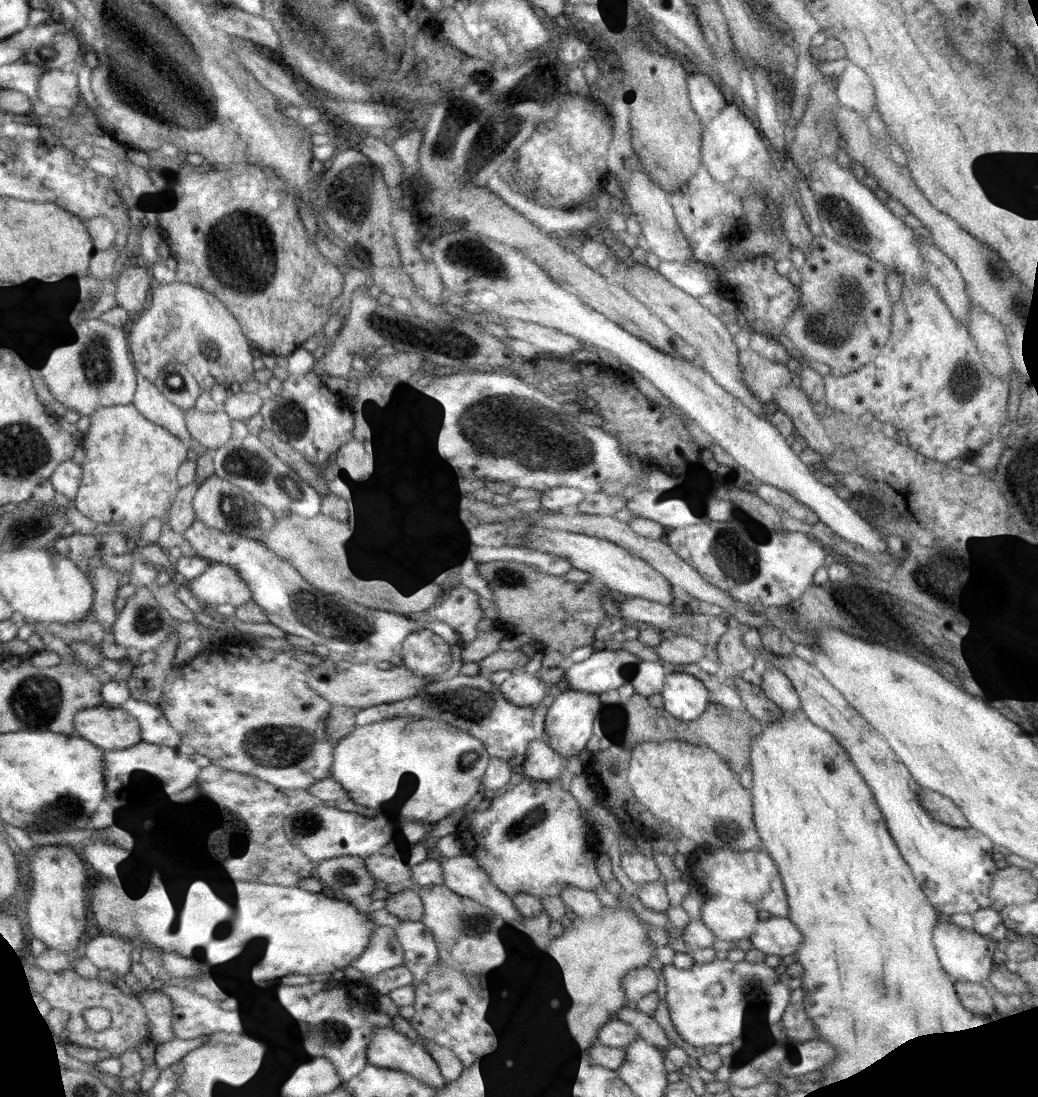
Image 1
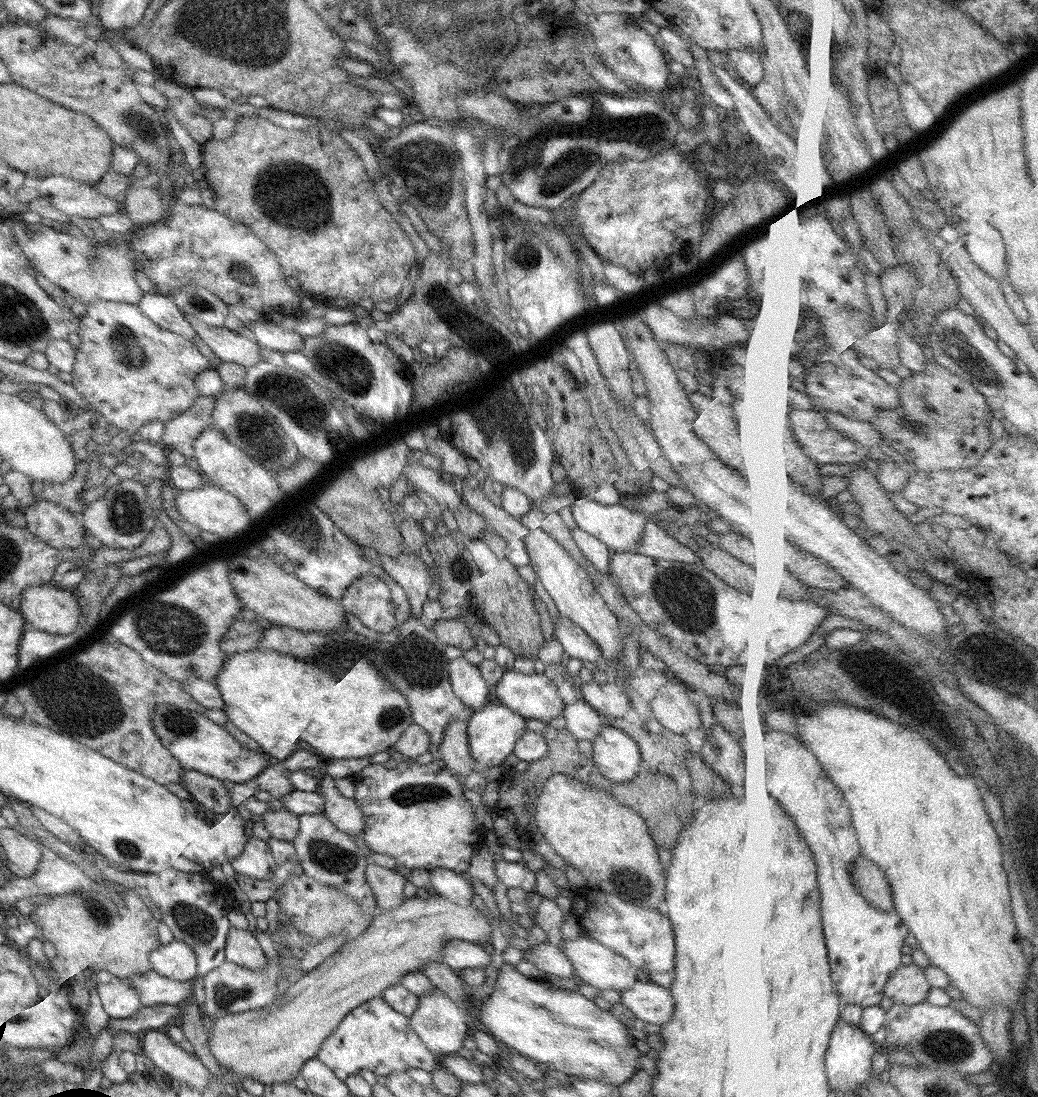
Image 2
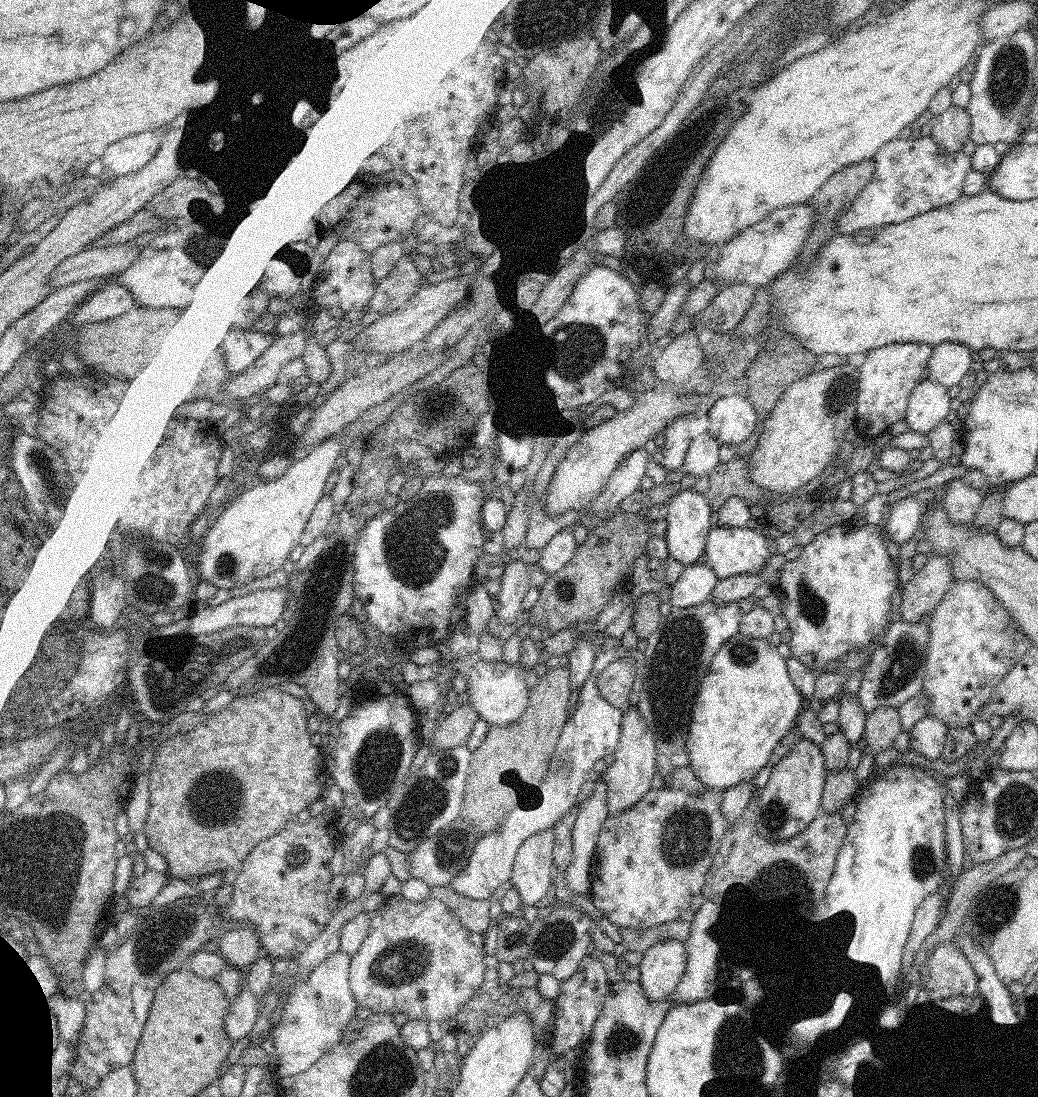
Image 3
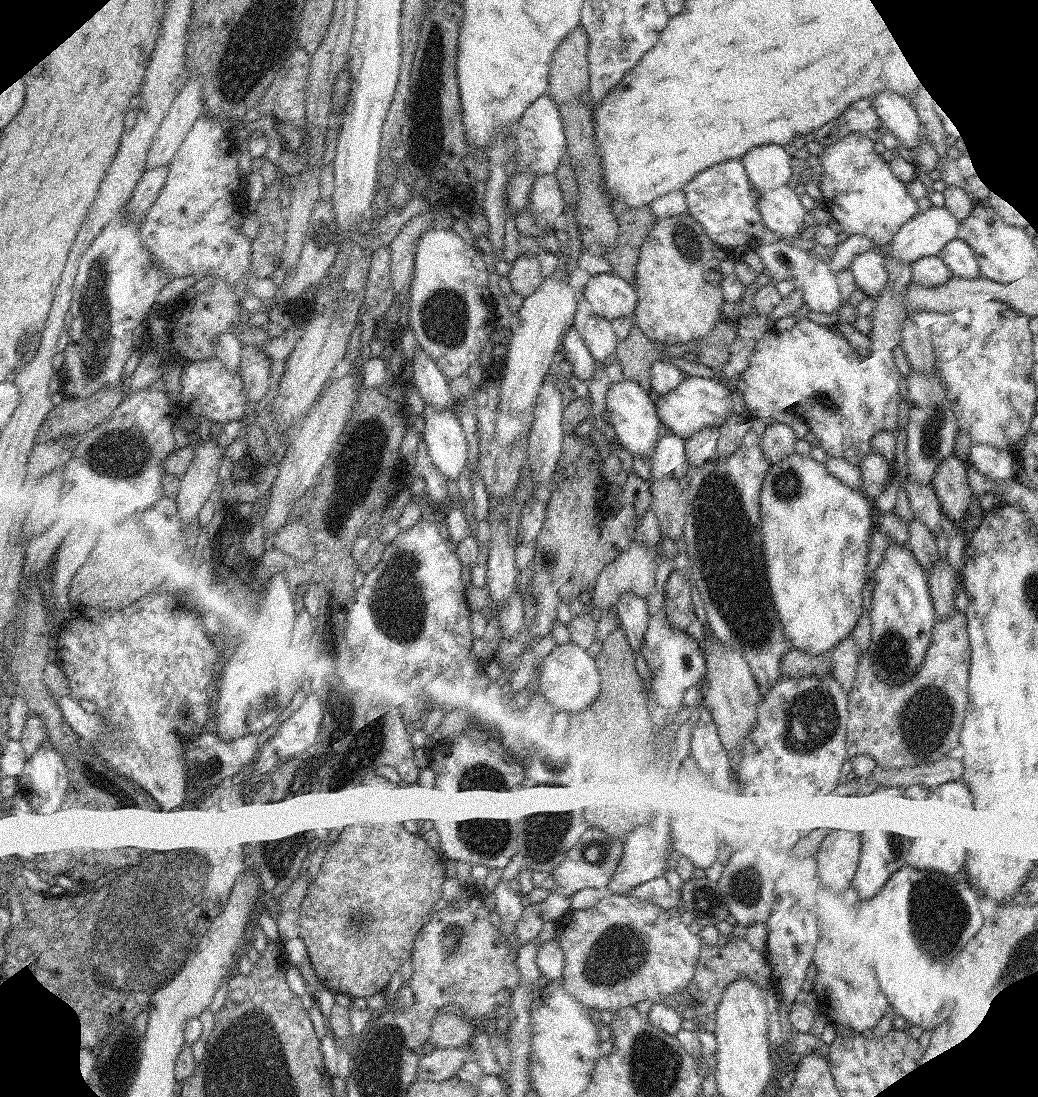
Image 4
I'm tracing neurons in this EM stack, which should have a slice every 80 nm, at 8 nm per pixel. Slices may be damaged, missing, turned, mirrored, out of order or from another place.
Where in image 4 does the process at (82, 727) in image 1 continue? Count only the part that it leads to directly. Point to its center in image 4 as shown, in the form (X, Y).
(838, 856)

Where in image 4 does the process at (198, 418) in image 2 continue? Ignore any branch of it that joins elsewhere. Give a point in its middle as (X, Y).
(658, 891)

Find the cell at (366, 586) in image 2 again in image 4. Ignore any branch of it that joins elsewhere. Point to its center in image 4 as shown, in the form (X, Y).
(679, 608)

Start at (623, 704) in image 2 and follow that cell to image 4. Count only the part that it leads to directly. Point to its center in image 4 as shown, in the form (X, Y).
(576, 352)

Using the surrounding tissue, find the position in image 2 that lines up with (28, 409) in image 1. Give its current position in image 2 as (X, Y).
(20, 277)

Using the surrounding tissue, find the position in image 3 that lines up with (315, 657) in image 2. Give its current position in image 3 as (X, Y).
(677, 713)

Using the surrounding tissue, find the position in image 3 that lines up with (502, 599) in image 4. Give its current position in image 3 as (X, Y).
(512, 599)

